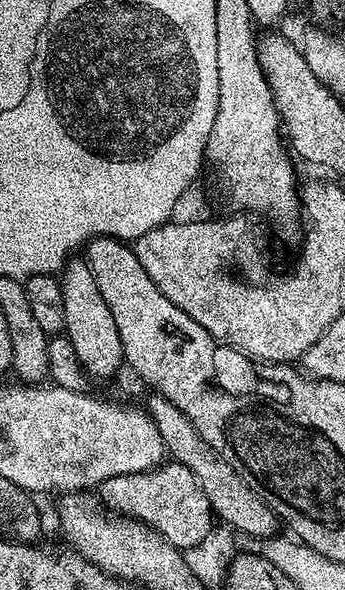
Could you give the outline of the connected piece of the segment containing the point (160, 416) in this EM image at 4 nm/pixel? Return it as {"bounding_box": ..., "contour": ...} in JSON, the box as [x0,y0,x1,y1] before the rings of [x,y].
{"bounding_box":[143,394,279,537],"contour":[[[153,394],[146,404],[143,404],[144,411],[148,412],[150,418],[155,422],[155,430],[159,430],[159,438],[163,438],[165,451],[176,463],[187,466],[191,474],[195,474],[195,482],[203,486],[203,494],[207,494],[207,502],[213,508],[213,515],[218,521],[221,520],[229,528],[234,528],[234,533],[253,534],[257,537],[274,535],[279,528],[279,517],[274,512],[271,505],[266,502],[203,438],[199,435],[199,430],[195,430],[193,420],[183,414],[173,402],[167,402],[159,394]]]}

